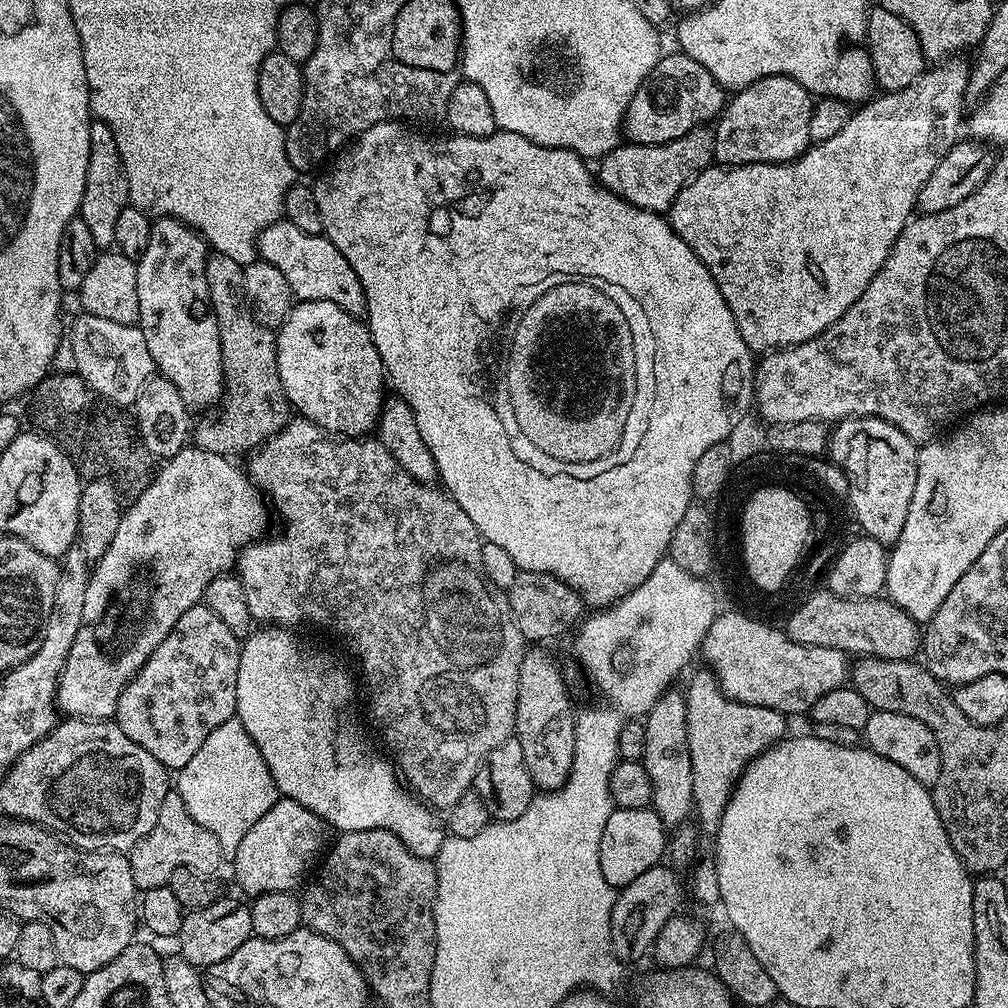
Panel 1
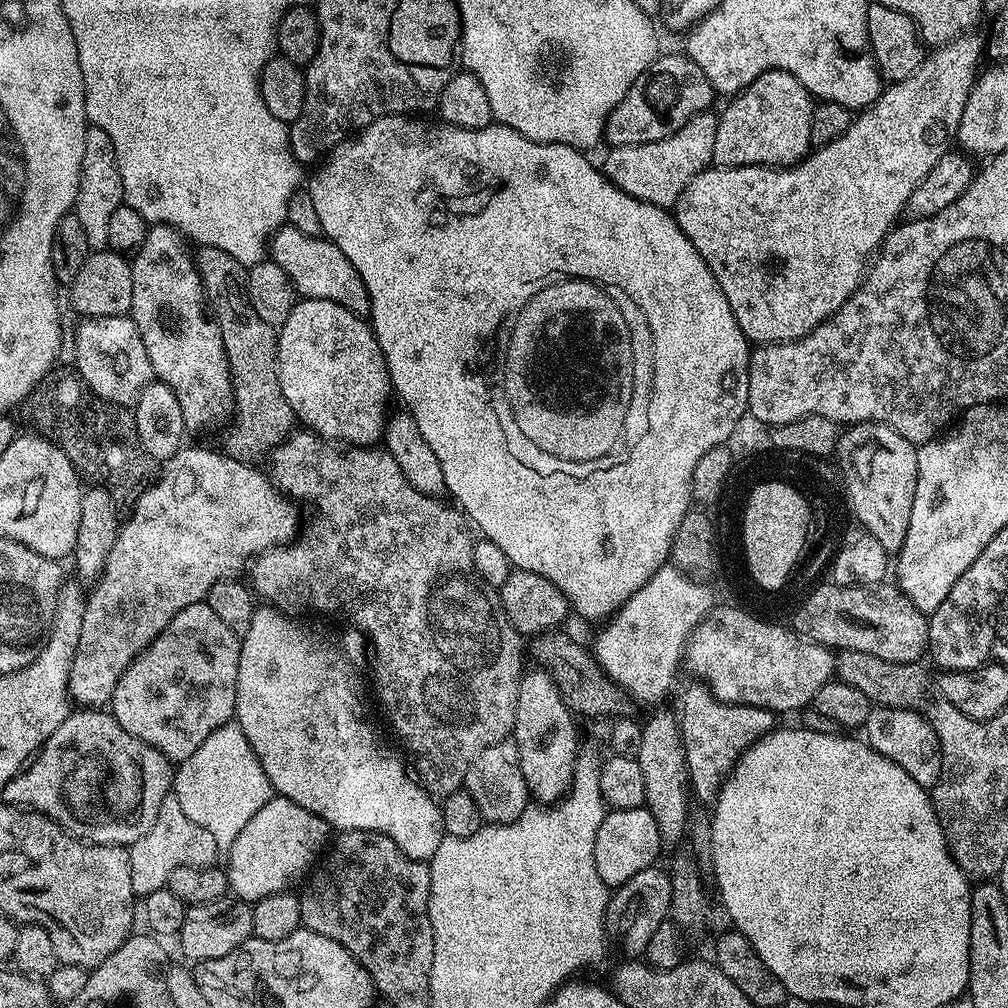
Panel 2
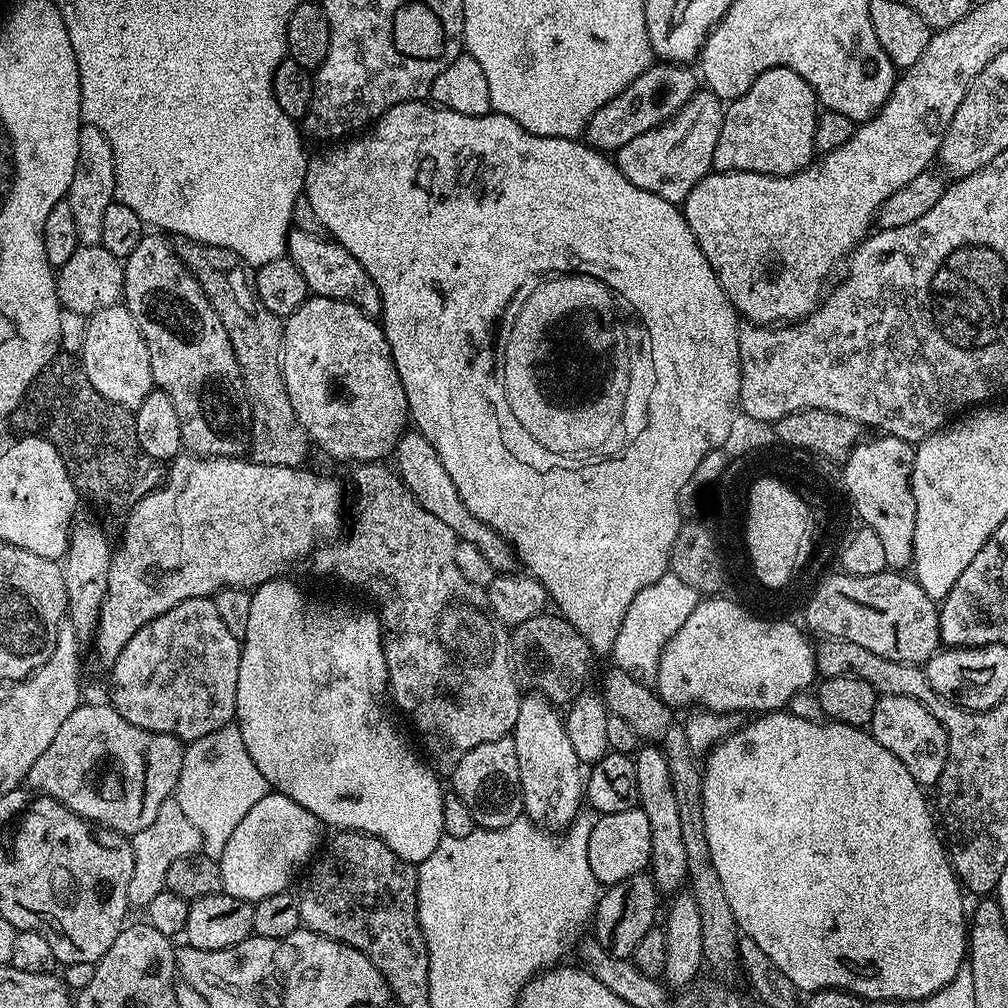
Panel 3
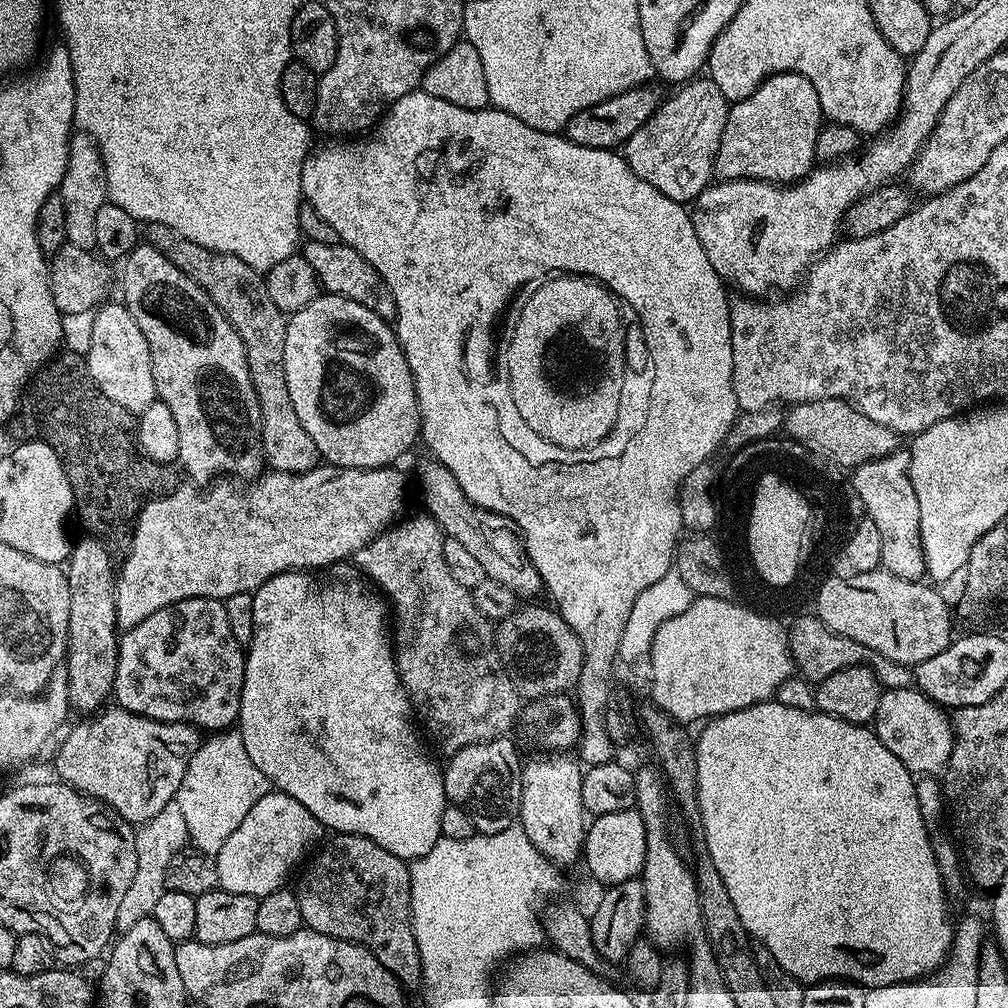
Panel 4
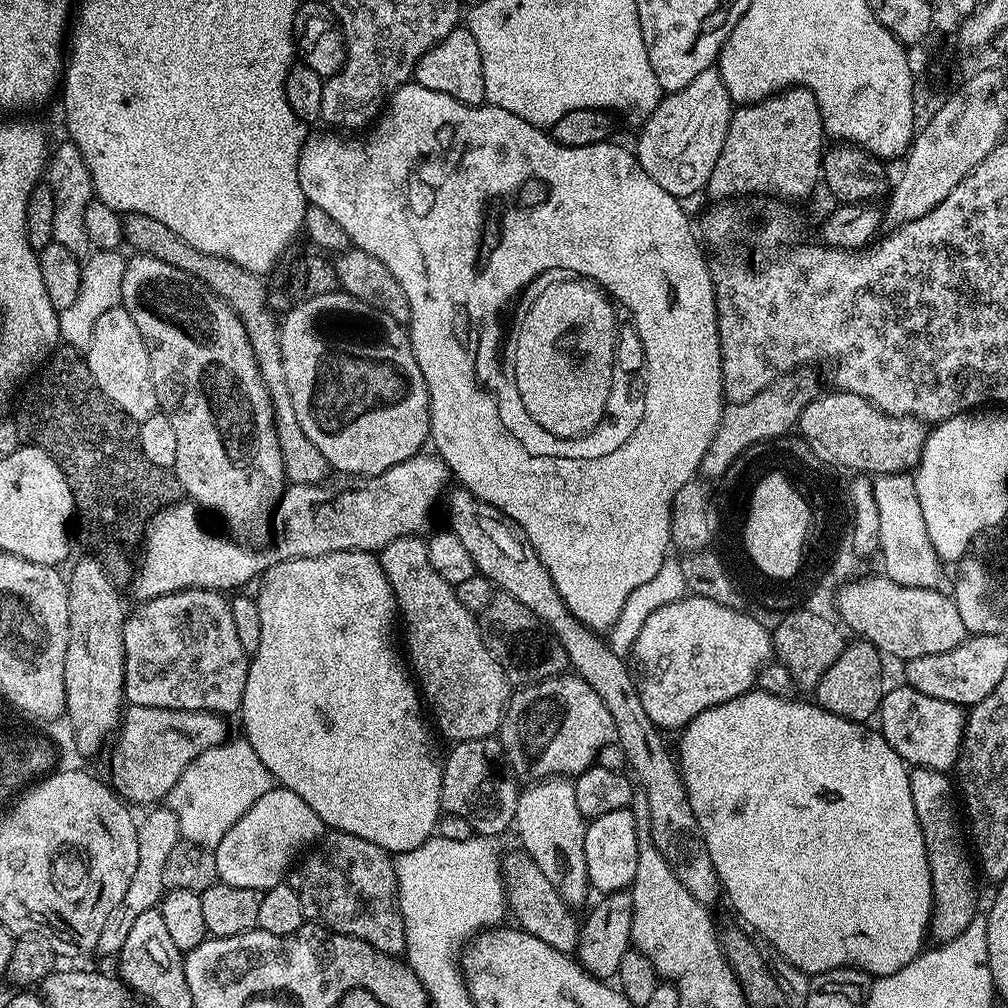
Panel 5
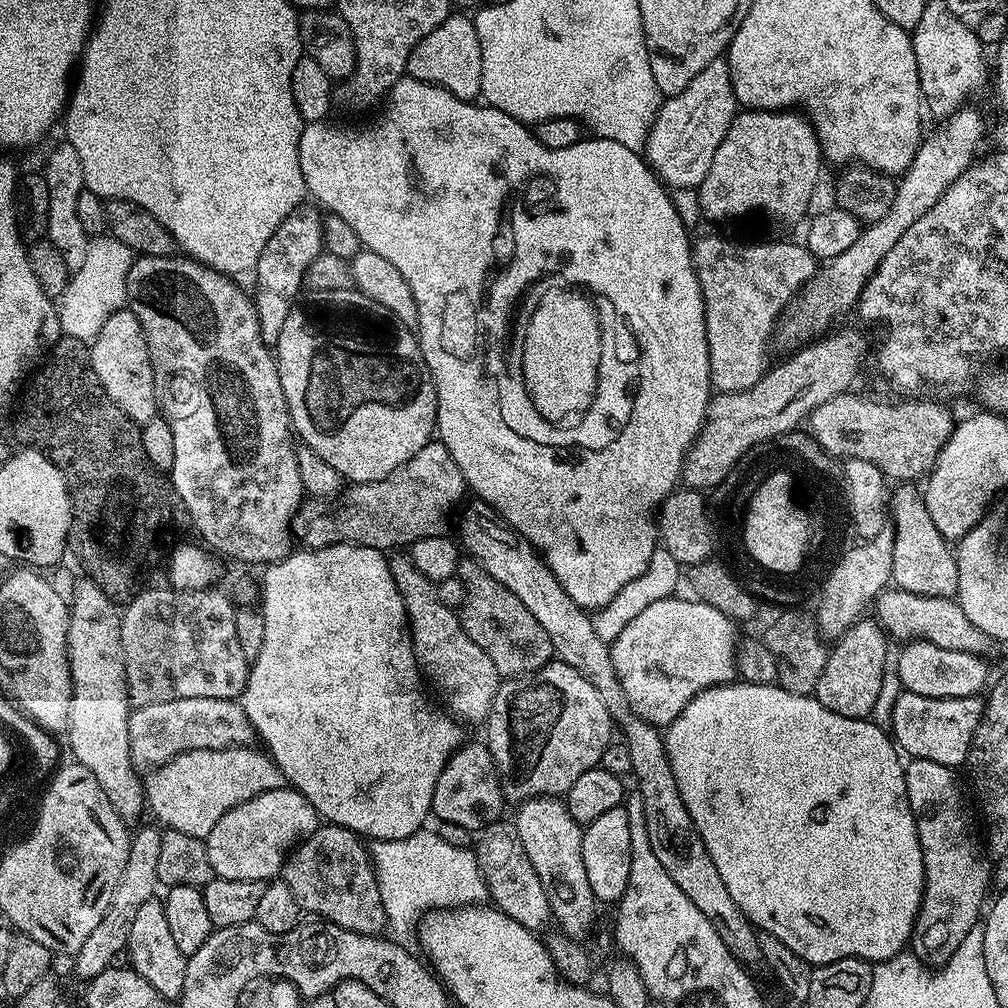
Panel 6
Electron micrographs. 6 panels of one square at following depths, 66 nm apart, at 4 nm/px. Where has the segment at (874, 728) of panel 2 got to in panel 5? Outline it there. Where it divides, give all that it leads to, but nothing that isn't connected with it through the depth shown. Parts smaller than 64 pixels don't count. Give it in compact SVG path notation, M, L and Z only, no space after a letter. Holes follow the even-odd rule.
M889 687L880 700L880 710L878 713L878 721L880 720L878 731L880 735L886 738L886 742L890 742L890 746L903 758L905 764L909 766L933 768L942 773L955 769L956 761L960 758L960 743L964 740L965 709L954 702L930 698L914 687L903 687Z

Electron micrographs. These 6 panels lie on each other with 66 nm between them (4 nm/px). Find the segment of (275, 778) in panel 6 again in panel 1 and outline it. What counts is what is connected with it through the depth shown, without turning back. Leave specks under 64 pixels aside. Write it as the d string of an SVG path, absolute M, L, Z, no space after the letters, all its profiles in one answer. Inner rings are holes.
M235 718L222 722L222 726L218 726L218 730L214 730L214 734L206 738L206 742L202 742L198 754L194 754L194 758L190 758L190 762L179 769L177 776L180 777L177 780L175 777L174 791L180 795L182 802L186 802L190 818L194 818L198 826L206 826L206 830L210 830L210 834L218 838L218 846L224 854L234 854L238 850L242 838L246 838L246 830L250 830L250 826L254 826L254 822L258 822L258 818L262 818L266 810L273 808L278 799L276 783L262 754L258 754L258 746L254 746L242 722Z

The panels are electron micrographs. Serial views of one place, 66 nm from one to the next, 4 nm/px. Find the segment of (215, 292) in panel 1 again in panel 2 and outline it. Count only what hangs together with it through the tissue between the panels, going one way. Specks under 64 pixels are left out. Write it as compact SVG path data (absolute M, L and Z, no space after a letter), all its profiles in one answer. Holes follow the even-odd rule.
M200 246L195 249L194 259L211 315L222 334L222 346L226 350L232 389L236 395L234 423L222 448L235 460L255 465L260 462L256 460L263 456L264 459L271 457L294 432L292 407L290 402L286 402L286 394L282 394L282 382L276 369L278 332L273 325L262 322L254 314L246 295L246 268L238 262L238 258L230 258L226 250Z

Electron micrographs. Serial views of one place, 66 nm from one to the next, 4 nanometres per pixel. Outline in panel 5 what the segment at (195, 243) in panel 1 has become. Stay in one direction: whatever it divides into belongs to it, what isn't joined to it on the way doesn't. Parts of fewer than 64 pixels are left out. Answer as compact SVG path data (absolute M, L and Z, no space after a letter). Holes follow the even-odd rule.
M132 254L127 257L124 273L122 274L120 302L130 314L130 318L134 318L134 326L138 326L138 334L142 334L142 338L146 342L150 352L150 374L154 378L154 390L160 403L159 411L165 412L170 418L178 437L178 458L176 459L174 471L176 477L180 479L183 495L191 503L203 509L205 513L208 511L213 512L216 516L221 516L228 523L229 530L227 529L227 531L237 541L247 542L252 546L263 545L262 542L267 536L269 539L270 525L273 523L280 496L284 493L286 477L282 466L282 450L278 446L278 434L276 433L270 394L262 382L262 374L258 370L258 362L254 358L254 350L250 346L250 338L246 334L246 326L238 318L236 311L221 296L216 296L203 282L195 280L190 274L186 274L158 258L150 258L139 254Z

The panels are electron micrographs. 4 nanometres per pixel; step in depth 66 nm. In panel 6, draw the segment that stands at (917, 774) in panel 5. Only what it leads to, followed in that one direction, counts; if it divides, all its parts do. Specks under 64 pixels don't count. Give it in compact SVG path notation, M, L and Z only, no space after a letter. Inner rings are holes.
M915 758L909 759L904 769L906 794L924 851L924 893L912 927L910 950L929 966L948 963L958 946L962 946L962 938L970 934L970 926L981 919L980 907L988 892L988 880L990 884L989 857L982 836L972 825L956 775L957 769L942 766L942 762Z

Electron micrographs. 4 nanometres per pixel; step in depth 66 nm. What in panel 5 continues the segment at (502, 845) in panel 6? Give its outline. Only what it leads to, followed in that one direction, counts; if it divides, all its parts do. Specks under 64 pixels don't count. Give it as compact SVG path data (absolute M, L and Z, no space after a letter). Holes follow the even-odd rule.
M516 850L512 857L505 859L502 864L504 874L504 890L506 893L506 904L516 915L515 923L523 928L525 932L534 934L534 938L542 938L546 946L554 946L554 950L575 953L576 945L580 943L581 921L576 921L573 909L546 882L546 874L538 870L536 863L528 857L523 850Z

